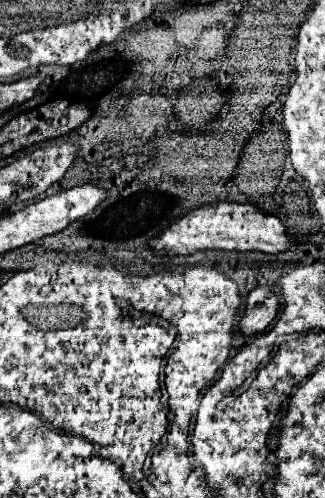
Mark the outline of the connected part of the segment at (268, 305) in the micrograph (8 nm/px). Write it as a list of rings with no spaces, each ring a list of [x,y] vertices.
[[[268,286],[254,288],[246,298],[246,312],[240,318],[240,332],[244,336],[260,334],[278,314],[278,298],[270,292]]]

